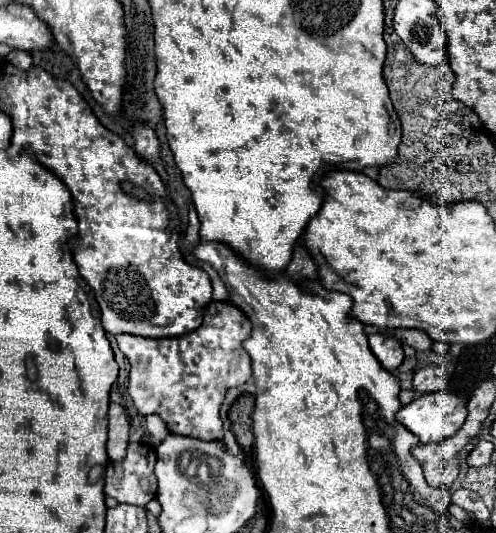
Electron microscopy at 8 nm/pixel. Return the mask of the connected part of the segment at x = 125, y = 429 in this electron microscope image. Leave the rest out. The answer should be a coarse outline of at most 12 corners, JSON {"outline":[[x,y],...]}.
{"outline":[[110,404],[108,456],[122,460],[128,448],[130,418],[122,404]]}

